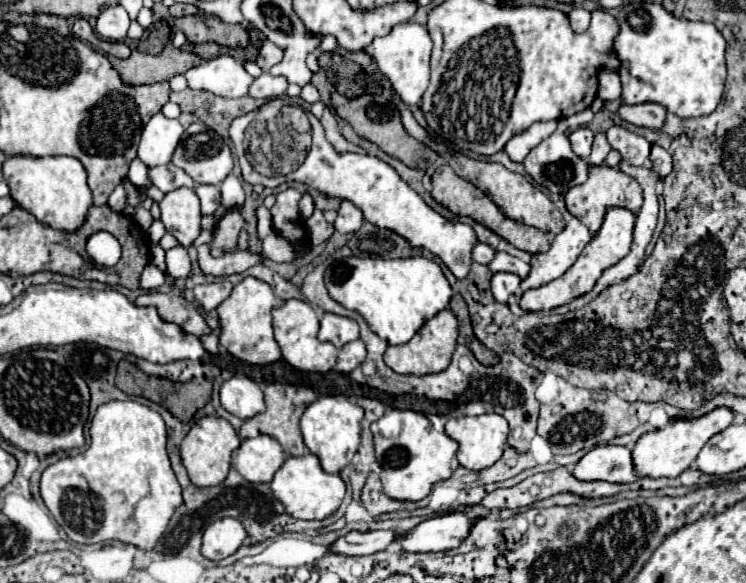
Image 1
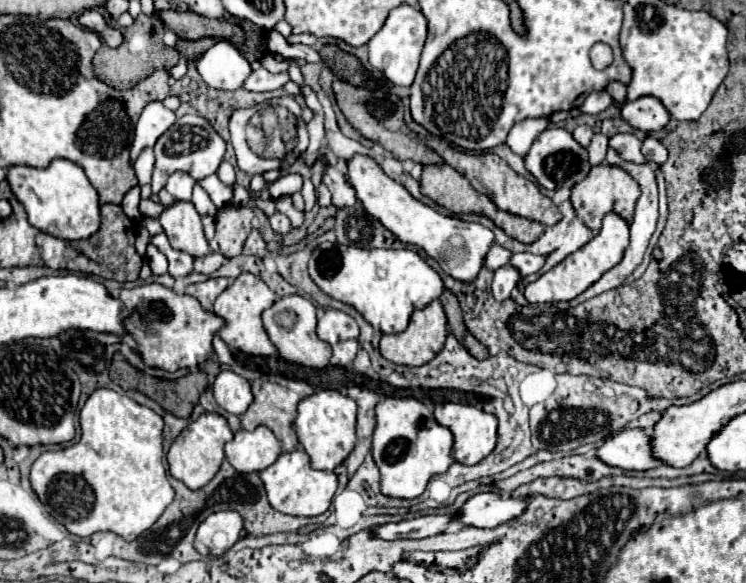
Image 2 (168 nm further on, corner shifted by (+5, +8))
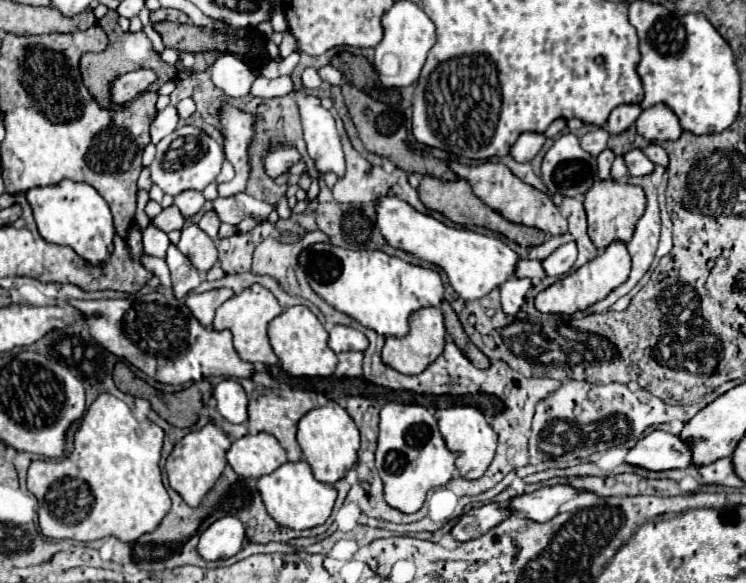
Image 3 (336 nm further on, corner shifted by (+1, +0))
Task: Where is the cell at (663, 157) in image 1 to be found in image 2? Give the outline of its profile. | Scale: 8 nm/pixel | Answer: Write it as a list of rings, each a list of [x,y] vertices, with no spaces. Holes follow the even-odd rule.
[[[648,135],[648,137],[644,139],[642,153],[644,153],[646,161],[654,161],[654,163],[658,163],[658,165],[662,165],[662,163],[668,159],[668,151],[666,151],[666,147],[664,147],[658,139],[654,139],[652,135]]]

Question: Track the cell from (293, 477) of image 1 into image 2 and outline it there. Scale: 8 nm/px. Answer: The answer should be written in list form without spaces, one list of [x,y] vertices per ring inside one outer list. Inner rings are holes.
[[[304,449],[282,453],[270,467],[260,471],[260,477],[268,493],[270,505],[280,513],[296,517],[322,515],[330,507],[330,501],[338,487],[338,479],[332,471],[318,471],[310,467],[310,457]]]

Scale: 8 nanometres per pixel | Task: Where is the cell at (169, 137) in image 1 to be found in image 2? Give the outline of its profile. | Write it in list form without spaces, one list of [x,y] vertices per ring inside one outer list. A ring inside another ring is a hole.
[[[154,101],[150,105],[146,105],[146,109],[142,111],[138,125],[136,125],[136,139],[130,151],[132,161],[136,161],[138,153],[144,147],[154,147],[154,143],[158,141],[158,137],[176,121],[174,113],[170,109],[166,109],[160,101]]]

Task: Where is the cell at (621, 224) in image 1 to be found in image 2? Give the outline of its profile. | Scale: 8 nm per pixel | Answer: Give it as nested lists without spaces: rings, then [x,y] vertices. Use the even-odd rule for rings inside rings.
[[[608,213],[602,221],[600,233],[592,241],[588,241],[582,249],[568,255],[554,269],[546,271],[538,281],[530,283],[524,291],[524,297],[528,299],[528,303],[572,301],[574,297],[584,293],[594,281],[598,281],[598,277],[602,277],[602,273],[610,271],[614,265],[618,265],[622,261],[626,245],[628,245],[628,223],[622,217],[618,217],[616,213]]]

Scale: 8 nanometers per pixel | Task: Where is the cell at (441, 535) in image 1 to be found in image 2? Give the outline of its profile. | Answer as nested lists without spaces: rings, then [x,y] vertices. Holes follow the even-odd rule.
[[[488,491],[468,499],[460,509],[458,521],[472,527],[498,527],[526,511],[528,497],[502,497],[500,493]]]

